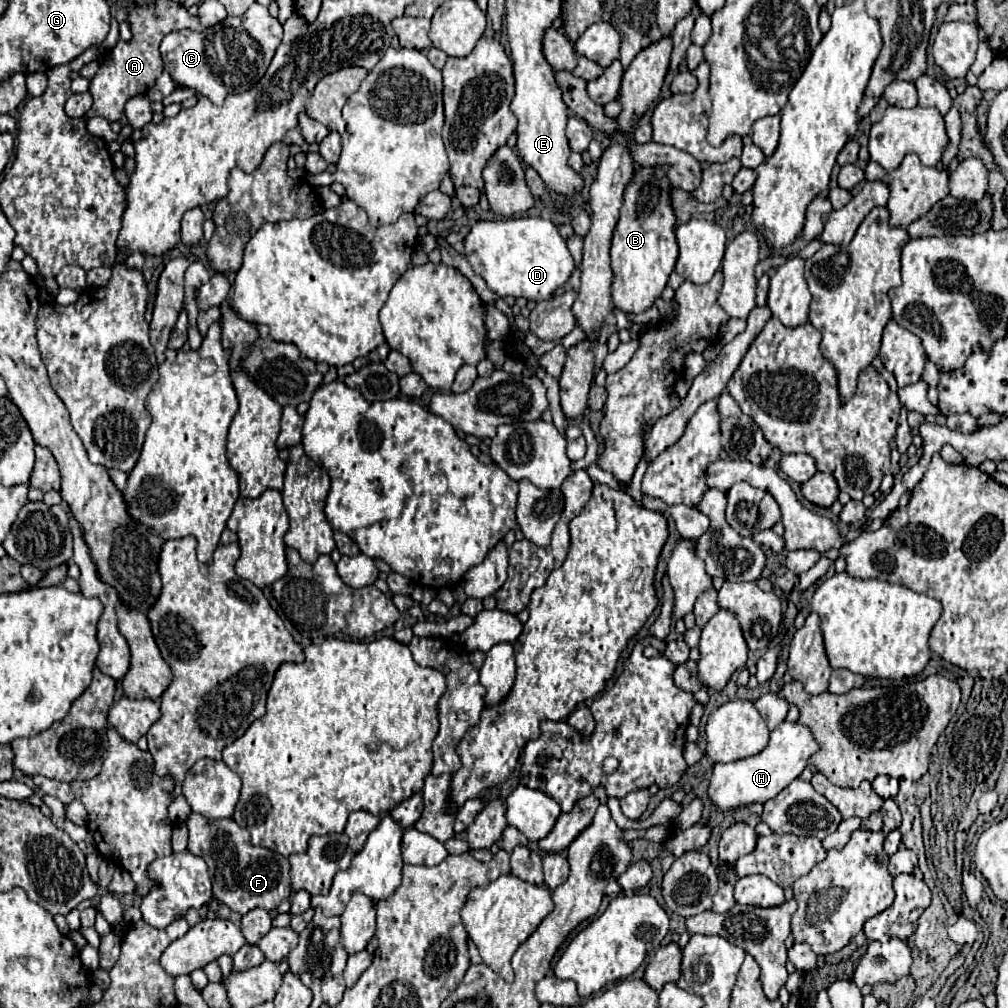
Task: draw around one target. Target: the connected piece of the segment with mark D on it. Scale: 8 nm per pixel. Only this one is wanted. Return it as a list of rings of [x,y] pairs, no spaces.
[[[521,217],[507,221],[479,221],[471,227],[465,237],[465,257],[471,263],[473,271],[487,281],[487,287],[495,291],[499,297],[525,297],[527,301],[547,301],[553,299],[553,293],[563,287],[577,263],[573,261],[565,239],[559,235],[559,229],[543,217]]]

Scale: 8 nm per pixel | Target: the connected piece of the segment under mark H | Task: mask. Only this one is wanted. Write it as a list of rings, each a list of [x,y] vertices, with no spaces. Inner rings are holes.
[[[783,721],[779,727],[771,731],[769,745],[753,757],[739,759],[733,763],[717,763],[713,767],[709,797],[715,801],[719,809],[735,809],[749,803],[765,803],[773,799],[779,791],[783,791],[793,779],[797,779],[803,769],[807,767],[809,757],[819,749],[819,743],[815,741],[809,727],[801,723],[789,723]]]

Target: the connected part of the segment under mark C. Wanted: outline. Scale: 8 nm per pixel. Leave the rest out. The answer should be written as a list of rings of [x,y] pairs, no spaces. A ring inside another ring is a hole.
[[[253,3],[245,15],[227,17],[217,27],[205,31],[183,29],[165,35],[161,43],[161,57],[165,63],[165,71],[173,77],[175,83],[195,89],[199,95],[205,95],[215,103],[223,101],[227,93],[243,93],[255,87],[259,79],[265,75],[281,39],[283,39],[283,27],[279,19],[271,17],[267,7]],[[219,29],[221,29],[221,63],[217,55]]]

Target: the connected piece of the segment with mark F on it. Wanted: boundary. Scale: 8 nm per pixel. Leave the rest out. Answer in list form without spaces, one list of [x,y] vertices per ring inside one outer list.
[[[191,813],[187,819],[189,827],[189,851],[197,857],[203,857],[211,881],[213,895],[223,901],[231,911],[247,915],[253,909],[273,911],[281,901],[291,897],[289,883],[289,861],[265,847],[251,845],[251,835],[247,829],[239,827],[233,819],[221,819],[209,823],[199,813]]]

